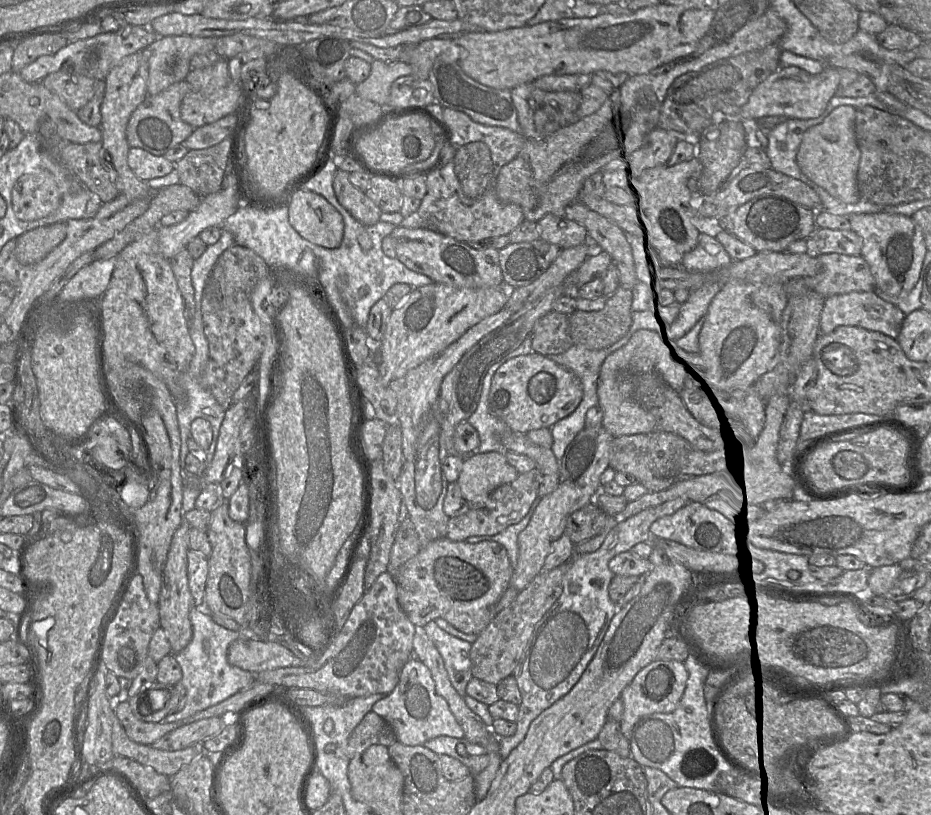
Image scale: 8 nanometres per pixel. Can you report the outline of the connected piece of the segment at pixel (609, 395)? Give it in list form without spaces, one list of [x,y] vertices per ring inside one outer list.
[[[648,329],[633,330],[628,342],[604,359],[597,381],[598,405],[603,412],[602,426],[614,438],[656,430],[655,416],[634,399],[627,378],[633,374],[652,373],[663,355],[662,344],[667,344],[667,340],[653,335]]]

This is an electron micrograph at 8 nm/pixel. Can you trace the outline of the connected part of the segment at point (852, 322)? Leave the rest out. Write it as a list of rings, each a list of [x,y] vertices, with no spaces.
[[[874,291],[833,295],[824,301],[819,331],[820,335],[825,335],[831,333],[839,326],[856,326],[869,331],[880,332],[896,339],[900,333],[905,316],[897,306],[886,302]]]

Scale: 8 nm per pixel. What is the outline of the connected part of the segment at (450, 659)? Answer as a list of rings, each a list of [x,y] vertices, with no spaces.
[[[434,621],[423,628],[444,661],[451,685],[460,696],[466,696],[466,687],[473,678],[470,660],[472,644],[448,634]]]

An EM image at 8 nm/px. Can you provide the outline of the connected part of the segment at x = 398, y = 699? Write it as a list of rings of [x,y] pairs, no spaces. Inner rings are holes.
[[[412,656],[400,672],[399,681],[391,693],[377,701],[372,710],[381,716],[394,730],[397,741],[408,746],[421,746],[430,739],[439,736],[464,738],[464,731],[451,712],[447,701],[437,693],[436,685],[429,668],[415,656]]]

